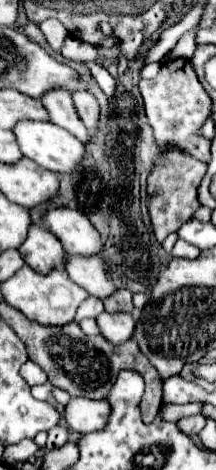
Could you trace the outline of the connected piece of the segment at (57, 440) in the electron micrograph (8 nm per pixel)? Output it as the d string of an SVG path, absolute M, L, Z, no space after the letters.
M54 427L48 431L48 441L46 441L46 451L54 451L66 443L68 431L64 427Z

